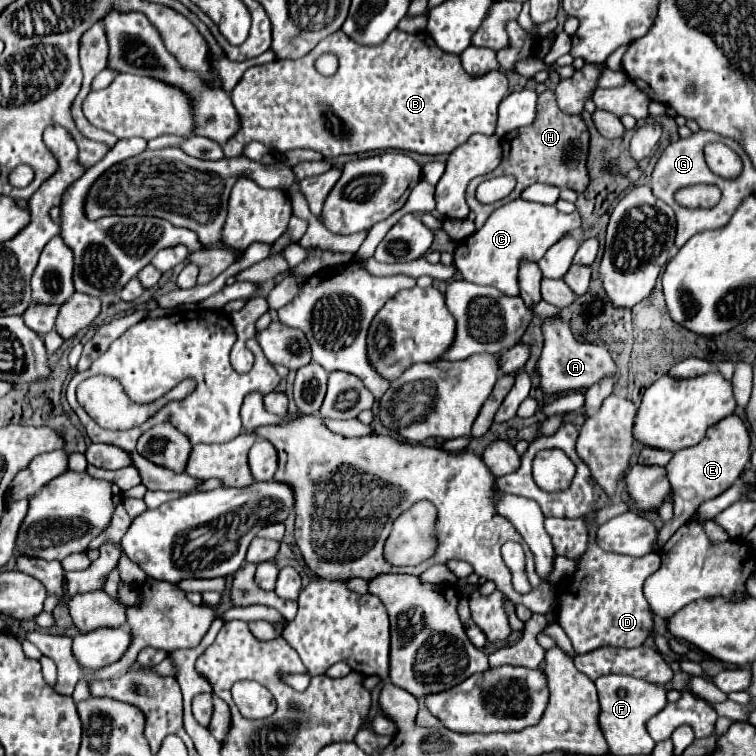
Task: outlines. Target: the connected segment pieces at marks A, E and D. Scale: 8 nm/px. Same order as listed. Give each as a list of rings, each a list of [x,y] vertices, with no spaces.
[[[560,317],[544,319],[542,333],[544,333],[544,349],[538,361],[538,369],[540,369],[542,389],[546,393],[566,393],[572,389],[588,389],[606,377],[618,381],[620,373],[608,349],[602,345],[576,341],[568,323],[564,323]]]
[[[736,415],[724,417],[720,423],[712,425],[706,437],[698,445],[674,453],[674,457],[666,465],[666,475],[668,475],[672,495],[674,495],[674,517],[670,523],[664,525],[664,529],[660,529],[654,551],[660,551],[660,547],[670,539],[670,535],[680,525],[684,525],[704,501],[714,499],[716,495],[726,491],[740,477],[748,461],[750,461],[748,427]]]
[[[586,521],[590,545],[582,555],[576,573],[568,579],[566,591],[558,595],[558,623],[572,641],[576,653],[588,653],[596,647],[640,647],[652,633],[652,613],[642,595],[642,585],[660,567],[660,555],[624,557],[608,553],[596,545],[596,525]]]

